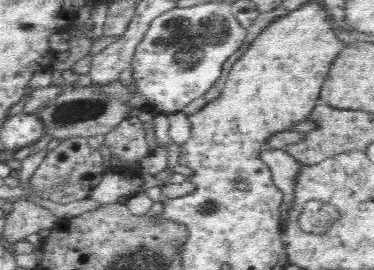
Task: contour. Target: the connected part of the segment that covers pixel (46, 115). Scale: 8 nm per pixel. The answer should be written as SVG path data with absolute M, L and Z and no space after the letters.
M94 83L94 85L78 88L75 86L73 89L63 91L58 97L50 100L38 115L44 124L44 134L49 134L55 140L65 140L71 136L85 139L99 135L104 136L127 119L129 112L144 124L157 115L146 108L131 107L127 101L123 102L109 97L107 93L103 93L99 89L97 83Z

